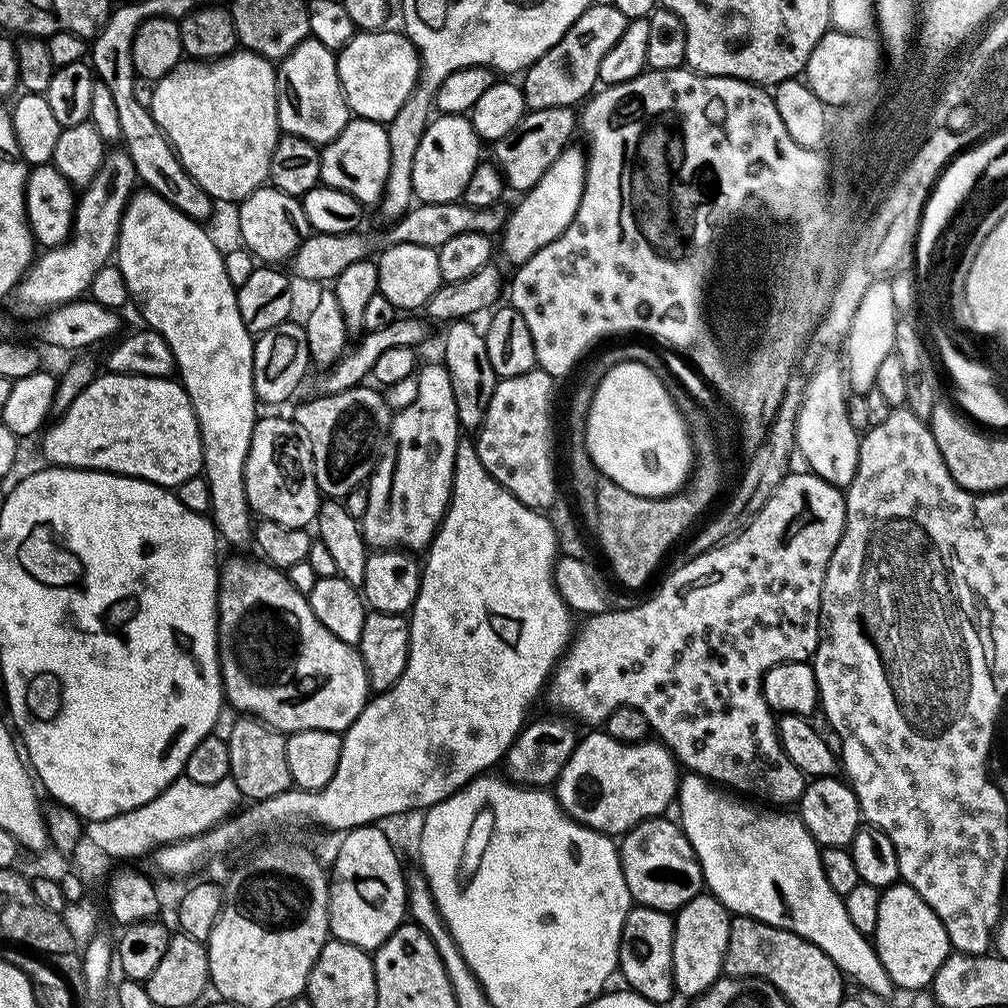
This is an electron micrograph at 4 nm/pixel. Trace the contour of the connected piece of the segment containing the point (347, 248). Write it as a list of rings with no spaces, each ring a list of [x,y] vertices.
[[[430,202],[422,204],[413,203],[405,216],[399,216],[388,226],[385,232],[380,232],[376,237],[372,237],[365,230],[347,232],[346,234],[326,234],[325,232],[312,232],[298,246],[298,250],[293,254],[290,267],[291,275],[297,281],[309,280],[312,284],[320,284],[323,280],[334,282],[346,266],[351,266],[354,262],[362,262],[369,259],[373,253],[382,253],[388,248],[393,248],[399,244],[409,244],[410,246],[426,246],[427,248],[440,249],[443,244],[450,242],[457,234],[467,232],[486,232],[496,234],[503,229],[506,223],[506,212],[503,207],[495,208],[472,208],[463,202]]]

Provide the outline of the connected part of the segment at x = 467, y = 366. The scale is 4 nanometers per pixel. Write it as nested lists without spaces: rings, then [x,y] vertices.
[[[454,320],[447,325],[444,336],[443,367],[450,374],[450,382],[454,386],[454,406],[458,414],[461,429],[479,429],[486,414],[486,406],[490,406],[490,398],[496,389],[497,374],[494,366],[490,366],[490,354],[486,354],[484,332],[476,329],[475,323],[468,320]]]

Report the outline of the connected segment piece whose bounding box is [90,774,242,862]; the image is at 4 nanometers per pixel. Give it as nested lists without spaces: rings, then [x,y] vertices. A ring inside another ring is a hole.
[[[180,775],[158,798],[150,798],[146,806],[138,806],[114,818],[91,821],[99,848],[106,850],[113,861],[132,862],[135,856],[147,857],[164,844],[173,844],[191,836],[202,834],[214,825],[229,819],[241,807],[242,797],[238,786],[229,778],[222,782],[190,782],[190,778]]]

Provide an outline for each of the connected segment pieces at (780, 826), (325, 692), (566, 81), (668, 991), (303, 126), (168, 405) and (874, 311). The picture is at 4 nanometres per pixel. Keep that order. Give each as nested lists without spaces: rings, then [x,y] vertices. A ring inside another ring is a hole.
[[[695,774],[681,775],[676,789],[675,803],[680,804],[678,823],[684,829],[686,838],[692,844],[700,868],[704,871],[704,883],[707,891],[724,903],[729,913],[738,916],[752,916],[775,928],[785,928],[798,934],[814,946],[823,950],[840,968],[845,977],[857,980],[864,988],[869,988],[876,996],[888,996],[894,992],[890,974],[876,953],[875,943],[850,922],[846,914],[844,897],[838,895],[830,886],[820,861],[821,845],[808,833],[799,815],[788,810],[768,810],[751,808],[743,799],[737,798],[731,791],[714,786],[713,781]]]
[[[232,560],[223,565],[220,573],[216,633],[224,699],[237,708],[237,713],[263,720],[278,732],[330,730],[343,734],[370,699],[368,675],[360,653],[353,645],[334,638],[318,622],[307,595],[294,590],[281,569],[256,560]]]
[[[610,2],[592,3],[576,19],[574,26],[566,30],[564,37],[523,73],[525,105],[529,109],[579,105],[597,87],[598,66],[602,66],[602,58],[606,58],[610,46],[622,38],[622,30],[626,30],[628,21],[628,16]]]
[[[633,906],[628,911],[626,922],[620,935],[619,975],[631,991],[642,998],[664,1006],[671,996],[677,995],[676,983],[672,977],[672,947],[674,946],[674,930],[676,925],[673,917],[657,908]]]
[[[314,39],[303,40],[279,61],[276,69],[276,105],[281,133],[301,136],[317,146],[330,143],[347,126],[348,103],[338,78],[337,53]]]
[[[103,375],[92,379],[67,410],[47,425],[40,444],[48,459],[45,461],[58,468],[87,468],[136,476],[169,490],[175,490],[186,478],[201,475],[204,451],[200,427],[179,379]]]
[[[884,278],[872,280],[854,314],[853,325],[849,328],[846,343],[846,350],[848,350],[846,380],[853,393],[863,394],[876,387],[878,366],[882,366],[882,358],[893,355],[896,347],[897,321],[898,313],[889,281]]]

